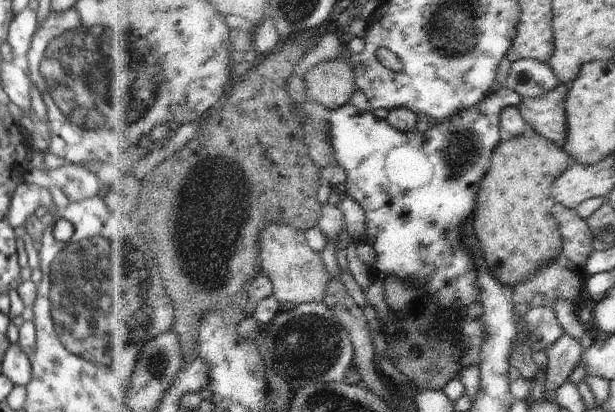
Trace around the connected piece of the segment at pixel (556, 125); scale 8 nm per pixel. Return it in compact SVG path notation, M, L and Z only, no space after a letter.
M565 84L540 98L525 98L520 105L524 119L537 132L564 144L567 139L567 95L570 90Z

